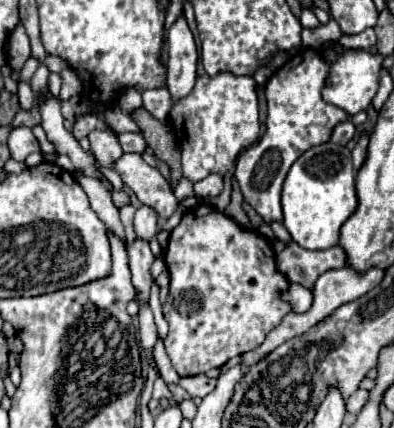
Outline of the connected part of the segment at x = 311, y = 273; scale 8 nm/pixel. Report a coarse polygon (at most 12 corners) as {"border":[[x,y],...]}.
{"border":[[270,222],[288,248],[276,256],[290,282],[312,290],[322,272],[346,266],[340,246],[310,252],[290,240],[282,222]]}

